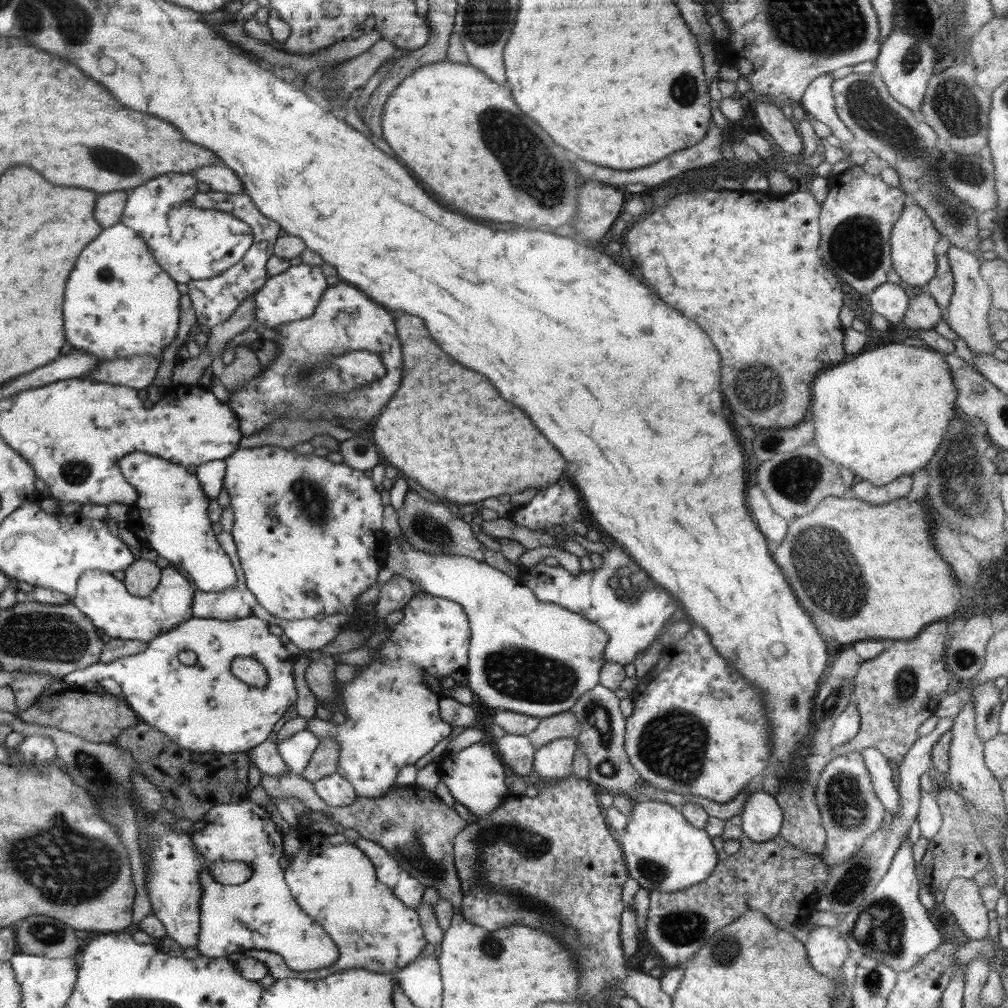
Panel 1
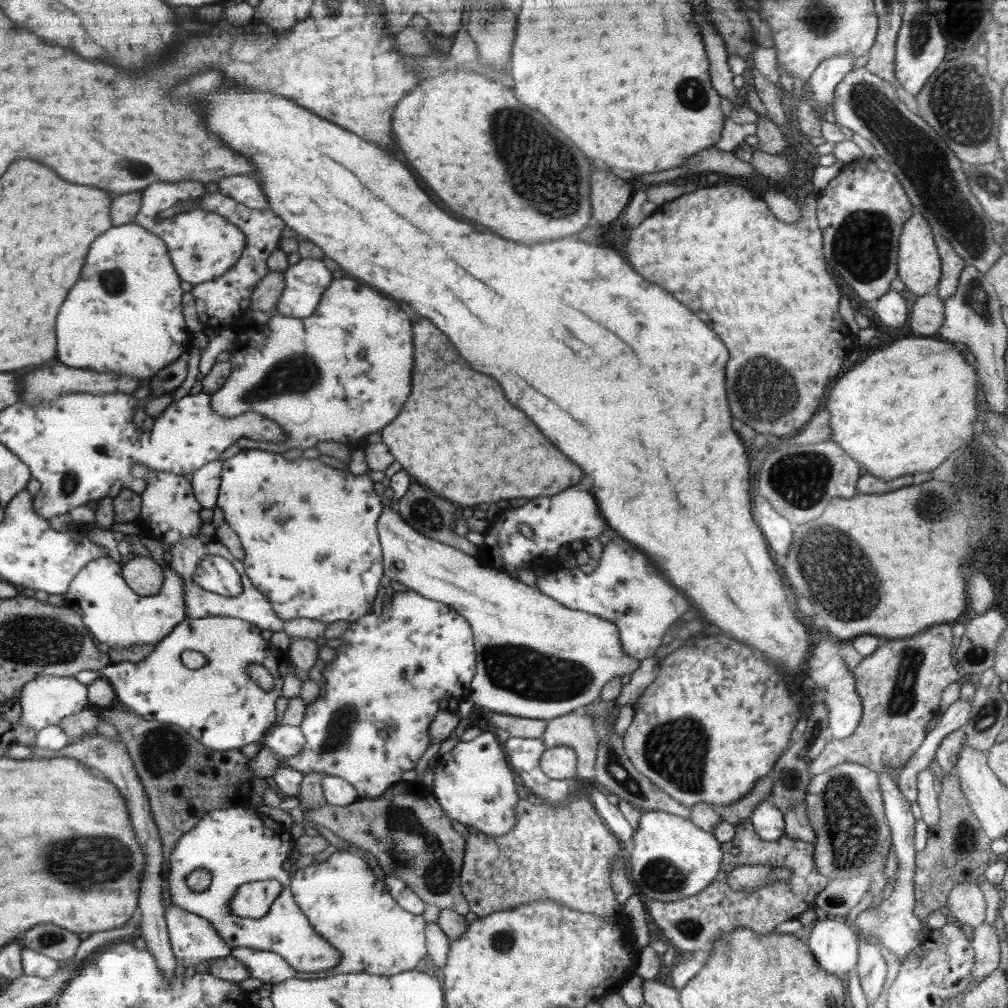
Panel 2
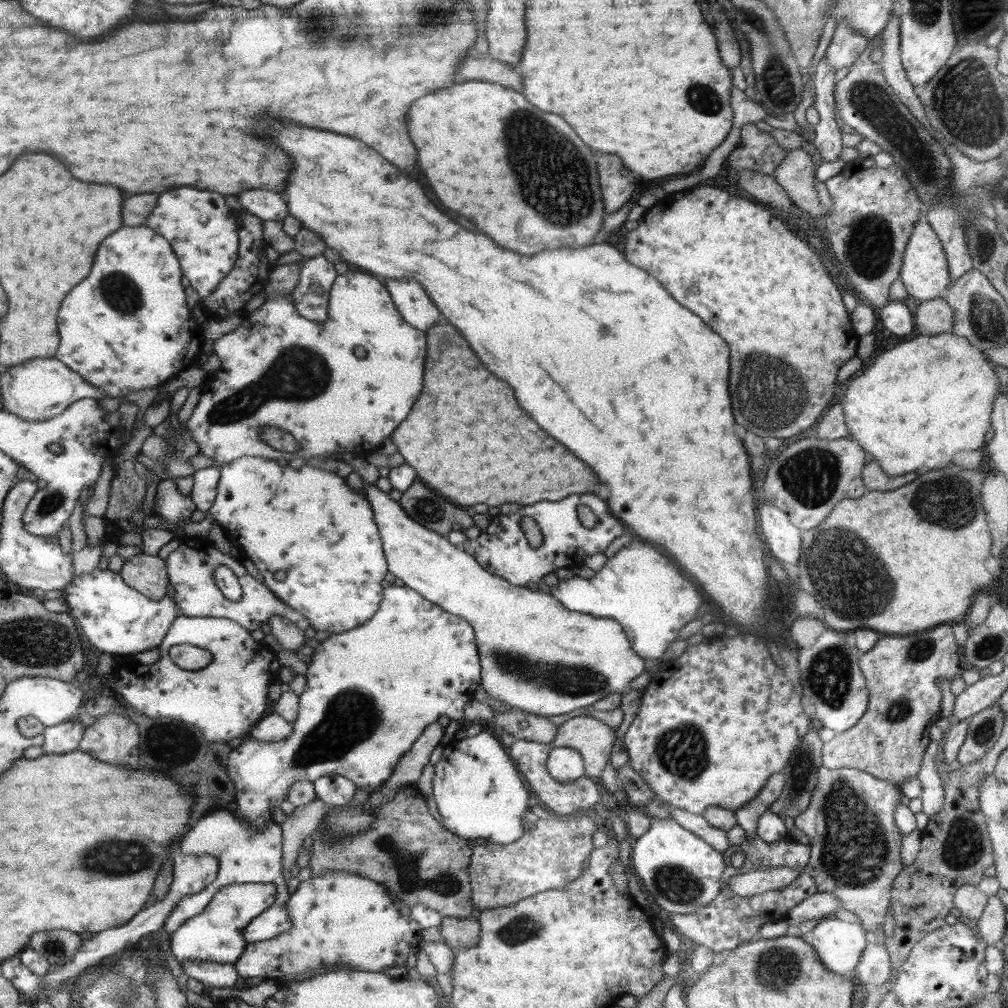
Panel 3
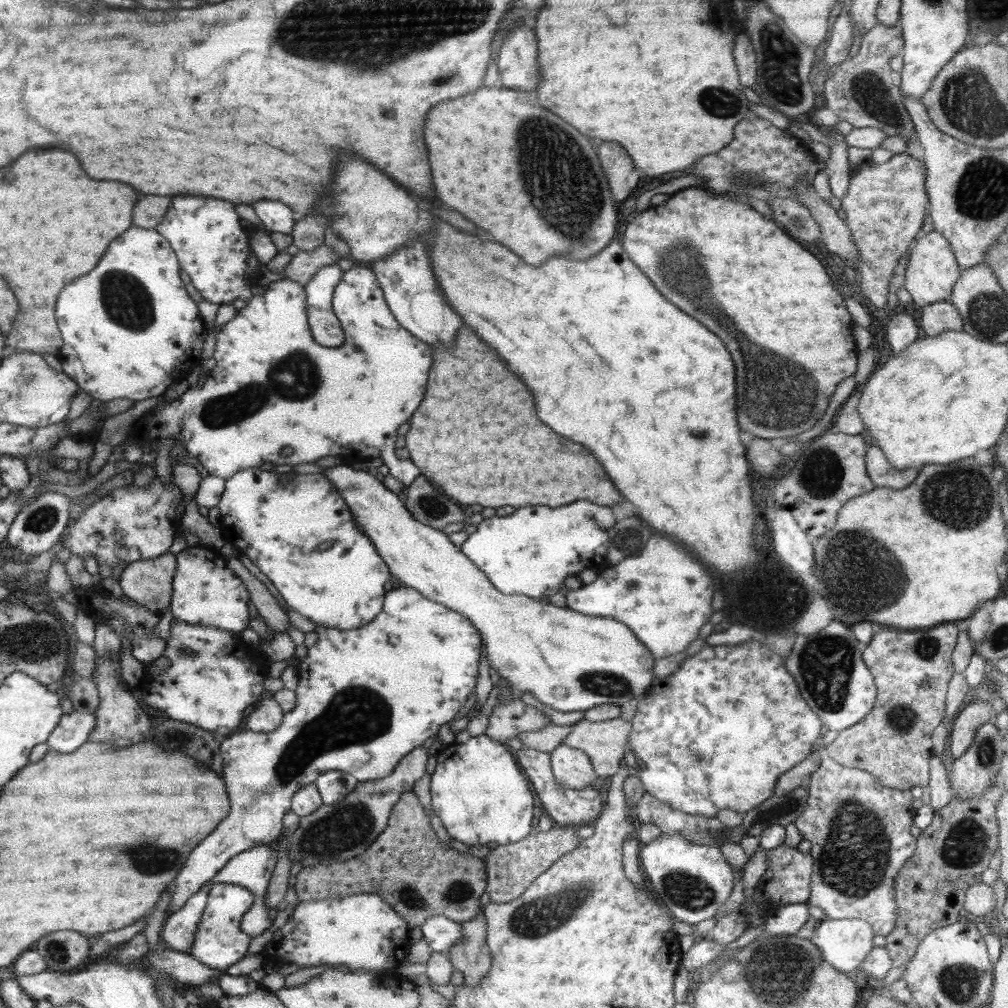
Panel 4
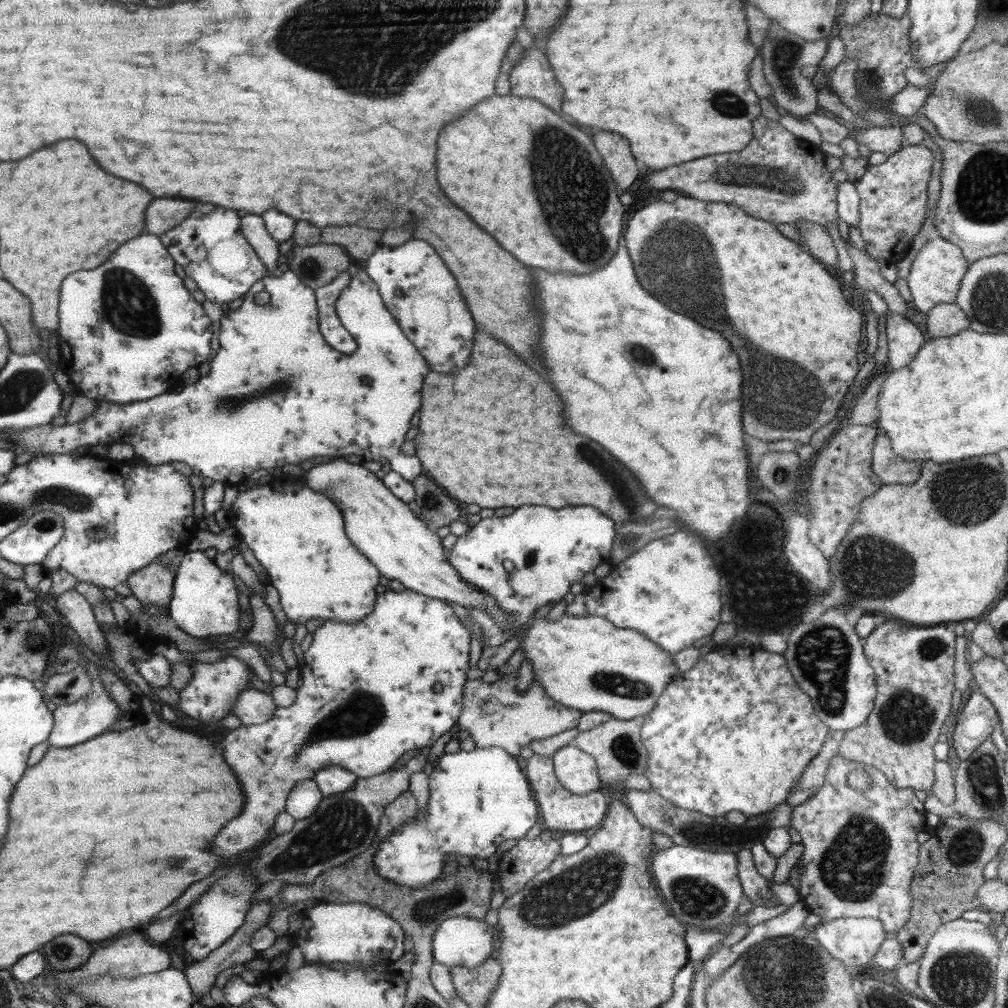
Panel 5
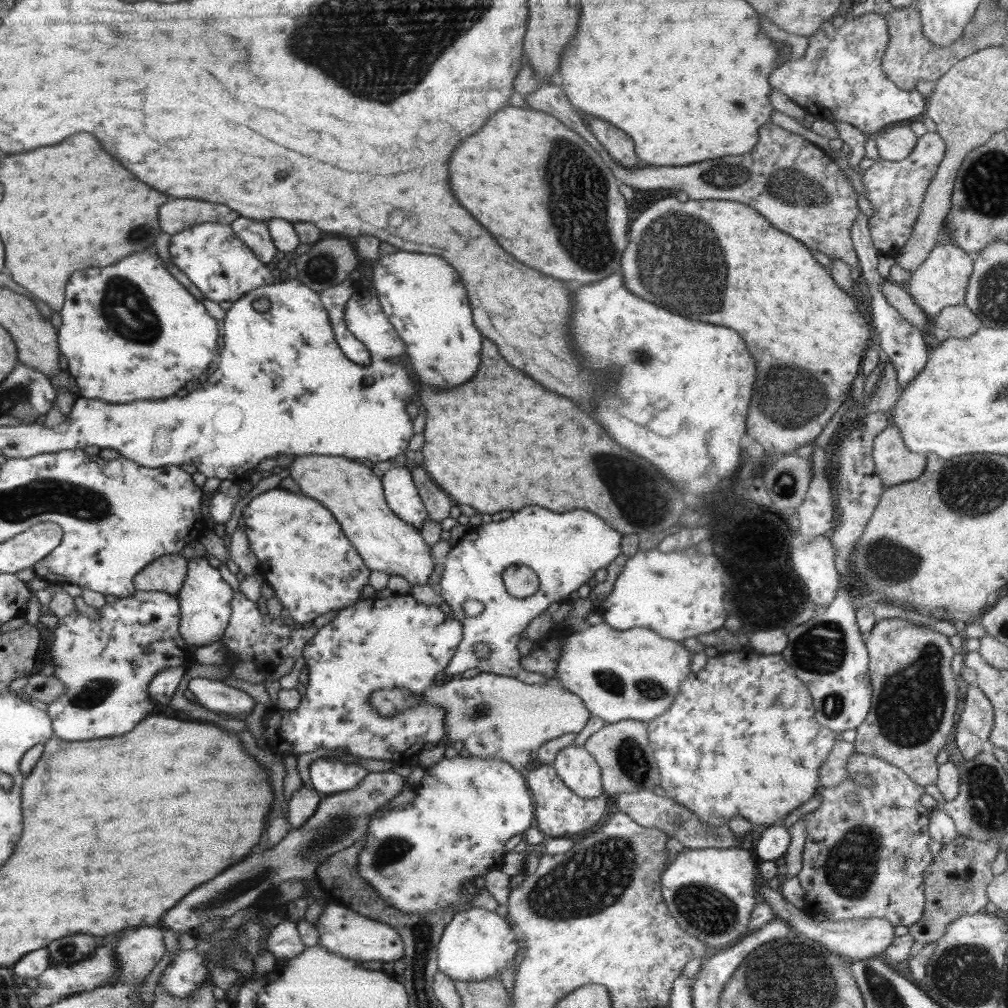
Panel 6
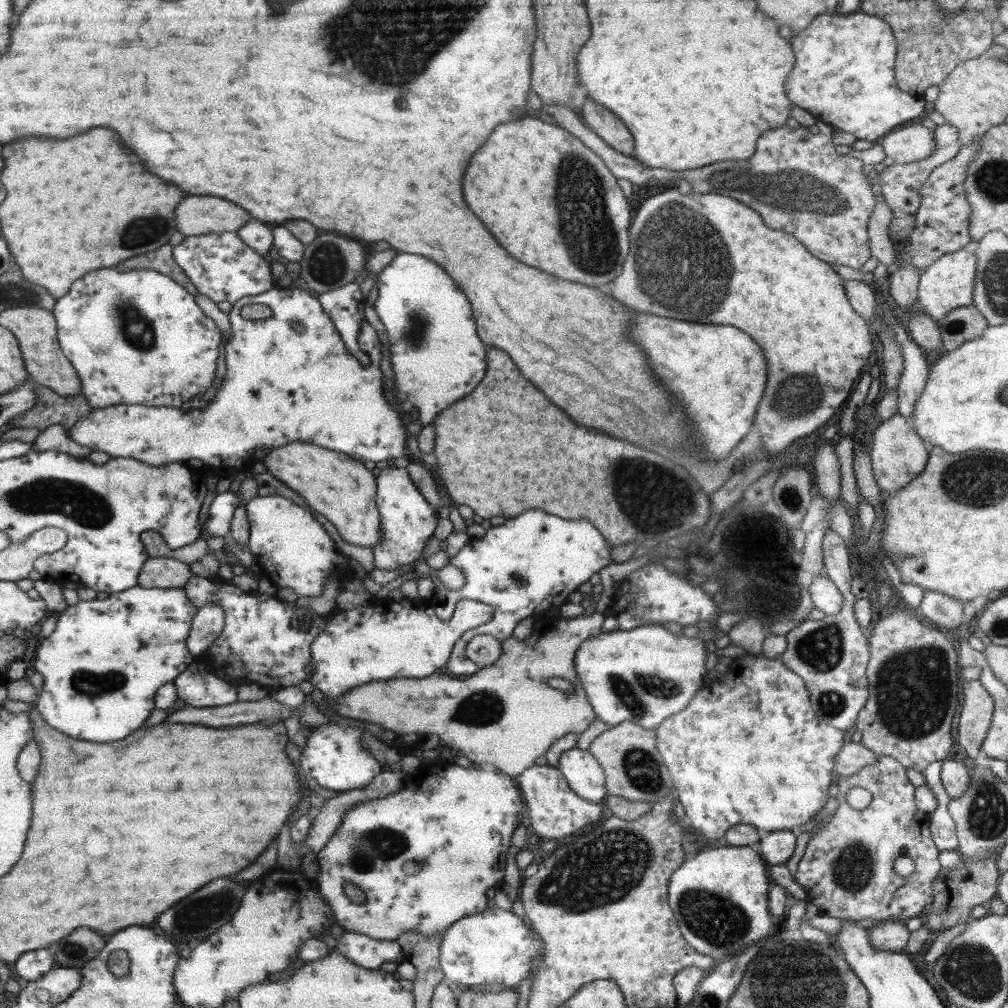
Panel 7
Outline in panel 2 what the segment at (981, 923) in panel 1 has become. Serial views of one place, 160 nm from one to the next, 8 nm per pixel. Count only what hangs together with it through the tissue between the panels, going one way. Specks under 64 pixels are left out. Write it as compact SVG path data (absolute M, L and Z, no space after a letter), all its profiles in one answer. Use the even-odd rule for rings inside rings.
M963 883L950 891L947 904L961 923L972 928L980 926L986 918L986 900L978 884Z

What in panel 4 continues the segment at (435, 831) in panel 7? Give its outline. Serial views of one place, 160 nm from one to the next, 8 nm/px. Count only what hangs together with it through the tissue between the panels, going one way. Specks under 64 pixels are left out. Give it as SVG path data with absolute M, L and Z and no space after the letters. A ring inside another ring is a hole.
M485 734L473 736L467 742L454 742L435 755L437 764L431 774L431 809L442 821L448 834L466 845L486 846L490 842L508 845L522 841L532 832L534 796L514 752Z

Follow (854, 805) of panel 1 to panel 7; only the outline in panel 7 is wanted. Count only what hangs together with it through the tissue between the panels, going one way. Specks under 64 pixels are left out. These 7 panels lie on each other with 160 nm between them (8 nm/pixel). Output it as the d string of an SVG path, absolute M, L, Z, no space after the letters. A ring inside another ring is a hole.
M886 755L879 756L878 760L874 764L869 764L868 766L864 765L856 774L853 774L852 776L839 778L839 793L836 796L838 800L838 808L826 826L816 829L816 832L806 846L804 855L798 863L798 872L796 872L795 875L795 882L798 882L798 884L802 885L803 888L806 888L807 890L806 902L811 902L814 906L817 906L819 914L826 914L826 916L832 916L832 918L850 919L851 921L862 920L865 918L872 918L872 920L882 921L888 919L890 916L900 916L903 920L898 922L904 924L906 924L910 918L914 918L915 916L924 916L926 914L922 912L926 912L928 907L932 904L932 883L934 883L934 879L938 877L938 873L940 873L941 870L941 865L938 860L940 851L938 851L938 848L934 845L931 838L931 815L918 811L918 808L914 803L914 789L914 785L908 781L908 777L906 776L906 768L904 768L895 758ZM855 786L859 786L860 788L865 788L870 791L871 803L867 808L864 808L864 810L854 810L854 808L850 808L850 806L848 806L848 801L846 798L847 792ZM902 853L908 855L908 857L914 861L914 865L916 865L914 872L912 872L910 876L906 876L906 878L898 876L898 874L892 870L892 867L894 867L894 860L896 860L898 855Z

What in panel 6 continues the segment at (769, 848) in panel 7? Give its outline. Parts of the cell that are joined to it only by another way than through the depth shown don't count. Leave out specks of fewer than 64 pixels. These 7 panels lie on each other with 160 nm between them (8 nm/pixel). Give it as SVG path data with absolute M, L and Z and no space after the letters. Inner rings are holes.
M782 824L771 825L760 836L758 844L753 849L753 853L759 861L775 861L780 863L790 844L791 835L788 832L788 828Z

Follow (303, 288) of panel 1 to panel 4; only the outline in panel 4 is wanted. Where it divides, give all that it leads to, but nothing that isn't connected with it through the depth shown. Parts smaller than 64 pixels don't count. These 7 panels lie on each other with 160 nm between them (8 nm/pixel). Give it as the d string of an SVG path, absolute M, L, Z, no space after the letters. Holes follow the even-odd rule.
M338 264L323 266L303 286L312 338L322 347L334 348L344 344L344 331L332 306L334 289L342 280L342 275L343 271Z

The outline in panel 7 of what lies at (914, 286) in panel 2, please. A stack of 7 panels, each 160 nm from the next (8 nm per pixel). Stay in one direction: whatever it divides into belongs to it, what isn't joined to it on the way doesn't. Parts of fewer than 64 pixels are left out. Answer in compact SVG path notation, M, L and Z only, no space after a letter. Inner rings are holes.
M972 248L945 254L920 274L917 288L918 308L935 321L942 320L951 310L973 303L973 290L977 271L977 256Z

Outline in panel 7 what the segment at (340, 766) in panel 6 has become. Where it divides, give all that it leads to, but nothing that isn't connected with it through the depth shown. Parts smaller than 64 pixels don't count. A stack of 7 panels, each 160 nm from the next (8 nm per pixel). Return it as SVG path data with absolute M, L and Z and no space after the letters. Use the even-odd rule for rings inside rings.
M335 722L317 726L307 736L306 746L300 756L300 768L328 790L352 790L369 785L372 778L385 768L366 749L362 733L358 727L340 726Z

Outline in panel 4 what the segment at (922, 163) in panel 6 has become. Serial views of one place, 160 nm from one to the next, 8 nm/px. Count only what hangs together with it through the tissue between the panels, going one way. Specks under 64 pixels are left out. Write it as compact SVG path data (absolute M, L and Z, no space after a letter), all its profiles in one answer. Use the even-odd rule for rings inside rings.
M907 152L893 154L882 164L874 163L871 158L865 160L853 169L848 192L840 201L846 214L844 222L859 250L856 270L862 277L864 297L869 298L876 308L885 308L890 277L898 259L910 250L910 244L917 238L930 206L920 160Z

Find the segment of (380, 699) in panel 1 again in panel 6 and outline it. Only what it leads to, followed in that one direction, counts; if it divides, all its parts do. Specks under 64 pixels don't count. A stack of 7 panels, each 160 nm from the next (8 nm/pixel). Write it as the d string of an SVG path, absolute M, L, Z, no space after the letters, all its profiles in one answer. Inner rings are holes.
M393 594L387 598L360 599L354 606L340 610L334 620L318 629L305 643L303 657L309 669L306 697L292 711L276 708L269 710L263 718L264 736L268 749L278 758L312 752L318 748L342 748L350 755L374 760L388 760L396 764L414 760L424 750L424 744L438 743L444 736L443 718L445 710L432 706L421 698L434 682L436 674L442 672L456 654L463 637L463 624L453 616L446 615L439 606L428 606L415 600L412 595ZM408 689L421 702L417 702L390 718L380 718L377 710L369 703L375 690Z

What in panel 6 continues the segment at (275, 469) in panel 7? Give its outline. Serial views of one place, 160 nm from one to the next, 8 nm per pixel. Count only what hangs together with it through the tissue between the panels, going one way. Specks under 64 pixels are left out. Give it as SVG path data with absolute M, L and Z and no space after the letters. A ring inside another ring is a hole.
M318 454L298 456L288 466L290 476L300 490L334 515L370 570L403 576L412 587L428 584L438 561L430 555L431 547L422 539L420 530L404 522L388 506L381 479L372 469L343 457Z

